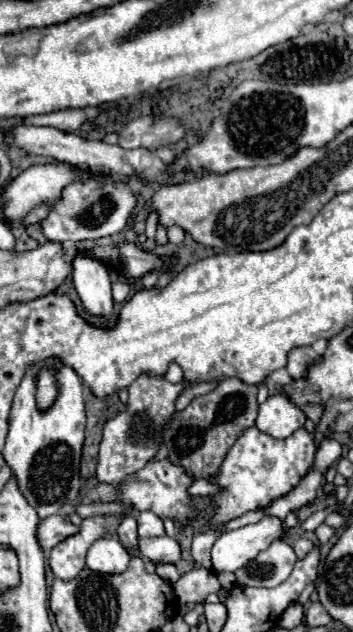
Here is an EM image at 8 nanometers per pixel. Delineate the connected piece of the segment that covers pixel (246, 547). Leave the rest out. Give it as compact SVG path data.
M266 516L258 524L222 532L212 548L212 566L216 572L236 572L272 542L284 538L284 534L284 524L276 516Z

